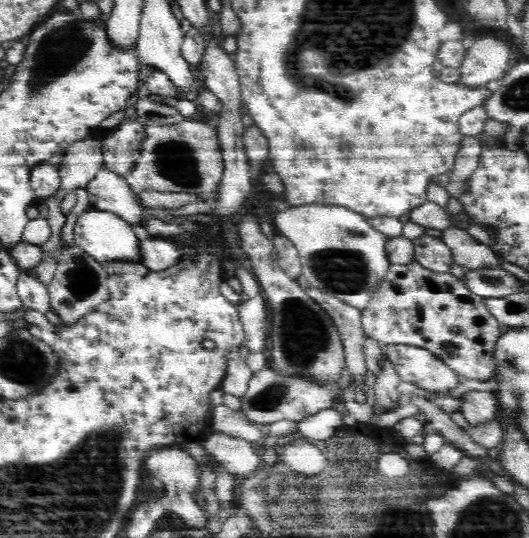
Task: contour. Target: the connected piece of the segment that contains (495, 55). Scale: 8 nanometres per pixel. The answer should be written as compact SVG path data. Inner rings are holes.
M495 35L475 40L459 63L459 80L455 86L463 90L483 90L487 83L505 74L512 53L508 44Z

